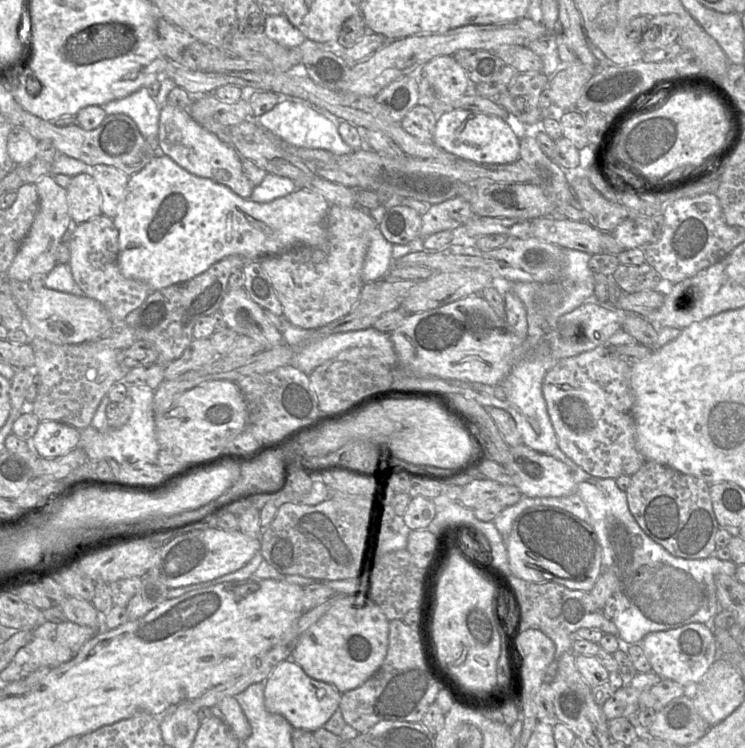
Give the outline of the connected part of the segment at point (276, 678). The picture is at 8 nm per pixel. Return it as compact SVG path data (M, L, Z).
M292 660L279 662L264 681L264 704L266 709L287 719L294 729L314 732L324 724L339 708L342 693L323 681L308 676Z

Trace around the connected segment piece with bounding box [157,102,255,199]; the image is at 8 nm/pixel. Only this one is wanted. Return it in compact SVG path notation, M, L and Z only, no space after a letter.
M168 102L162 105L157 138L164 155L187 172L224 185L242 198L250 198L255 186L243 173L242 157L232 145L222 142L215 134L203 128L188 111Z

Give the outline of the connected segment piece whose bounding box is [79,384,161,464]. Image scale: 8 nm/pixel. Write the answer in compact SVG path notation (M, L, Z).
M127 385L127 394L132 398L132 413L129 421L120 429L99 432L92 425L80 431L80 444L86 457L93 462L113 459L119 464L145 462L156 464L161 449L156 436L155 413L153 409L154 391L148 387Z

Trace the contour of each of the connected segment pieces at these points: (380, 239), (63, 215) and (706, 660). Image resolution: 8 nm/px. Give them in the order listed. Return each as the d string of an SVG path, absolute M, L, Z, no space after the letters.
M375 228L371 232L370 243L362 269L365 283L385 278L393 263L393 245Z
M53 175L43 176L36 184L39 209L11 266L5 273L8 280L29 281L34 275L48 274L57 265L57 250L65 232L72 225L66 189L60 187Z
M690 623L675 629L652 632L645 636L641 645L654 673L686 687L694 687L719 657L712 626L704 623Z

